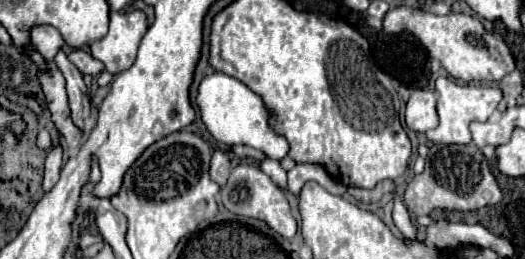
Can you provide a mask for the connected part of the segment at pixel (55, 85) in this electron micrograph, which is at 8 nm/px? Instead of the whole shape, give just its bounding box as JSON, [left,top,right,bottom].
[37,67,81,149]

